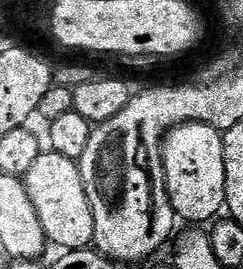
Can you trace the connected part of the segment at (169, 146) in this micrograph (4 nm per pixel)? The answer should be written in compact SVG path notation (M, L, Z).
M187 122L184 126L167 131L161 149L167 195L176 215L182 221L184 218L187 224L210 223L218 219L227 205L222 133L206 122Z

